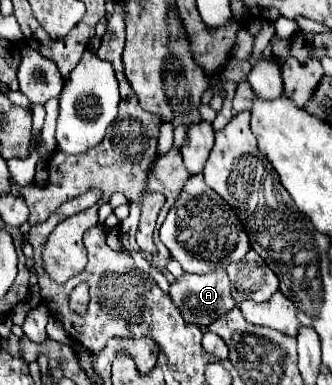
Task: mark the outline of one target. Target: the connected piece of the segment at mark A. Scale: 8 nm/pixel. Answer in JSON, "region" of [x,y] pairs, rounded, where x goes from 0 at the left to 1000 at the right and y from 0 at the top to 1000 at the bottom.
{"region":[[[678,701],[623,706],[623,712],[563,712],[557,706],[551,717],[527,722],[527,732],[509,743],[509,764],[515,764],[521,790],[545,805],[545,821],[569,842],[593,842],[593,847],[630,847],[642,831],[654,831],[660,821],[672,821],[708,795]]]}

